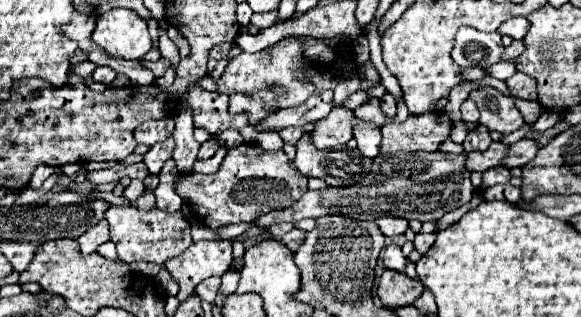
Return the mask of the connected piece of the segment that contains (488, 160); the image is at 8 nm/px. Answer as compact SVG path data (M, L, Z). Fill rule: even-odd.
M493 142L489 146L489 150L485 150L485 152L469 152L467 162L465 162L465 170L485 172L485 170L489 170L501 162L501 158L505 156L505 150L507 150L507 144Z

